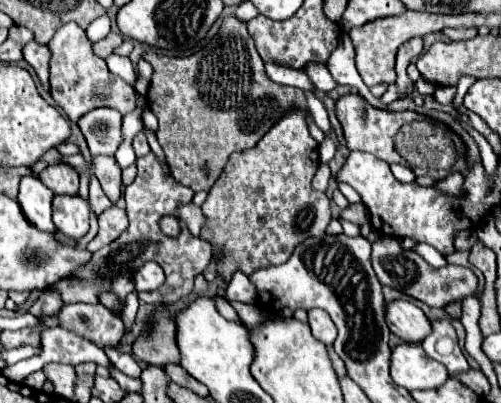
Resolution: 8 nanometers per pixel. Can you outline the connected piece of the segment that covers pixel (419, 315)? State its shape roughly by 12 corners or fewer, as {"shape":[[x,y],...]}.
{"shape":[[408,300],[388,302],[390,332],[420,344],[428,316]]}

